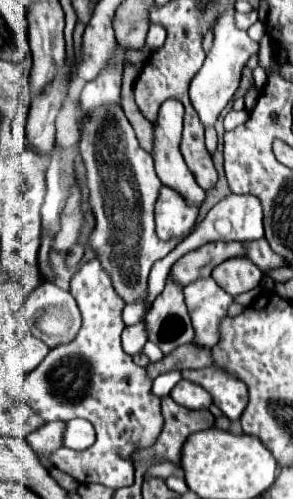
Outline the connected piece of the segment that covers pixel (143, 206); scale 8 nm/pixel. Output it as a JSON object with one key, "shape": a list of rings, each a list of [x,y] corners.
{"shape":[[[116,106],[110,110],[98,110],[92,118],[82,122],[80,154],[86,164],[90,204],[92,204],[94,216],[96,216],[96,230],[90,236],[90,244],[96,248],[104,270],[112,276],[116,292],[130,304],[146,292],[146,280],[148,280],[148,272],[150,272],[152,264],[156,260],[164,258],[178,244],[178,240],[162,242],[156,236],[152,212],[154,212],[154,204],[156,204],[162,184],[154,172],[152,156],[138,146],[138,140],[136,140],[136,134],[134,134],[130,122],[126,120],[124,112]]]}

